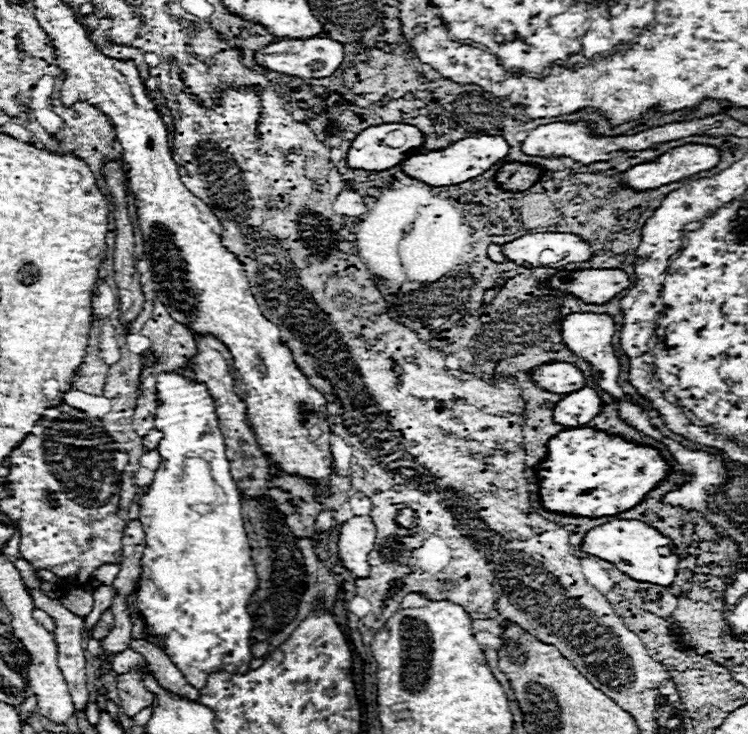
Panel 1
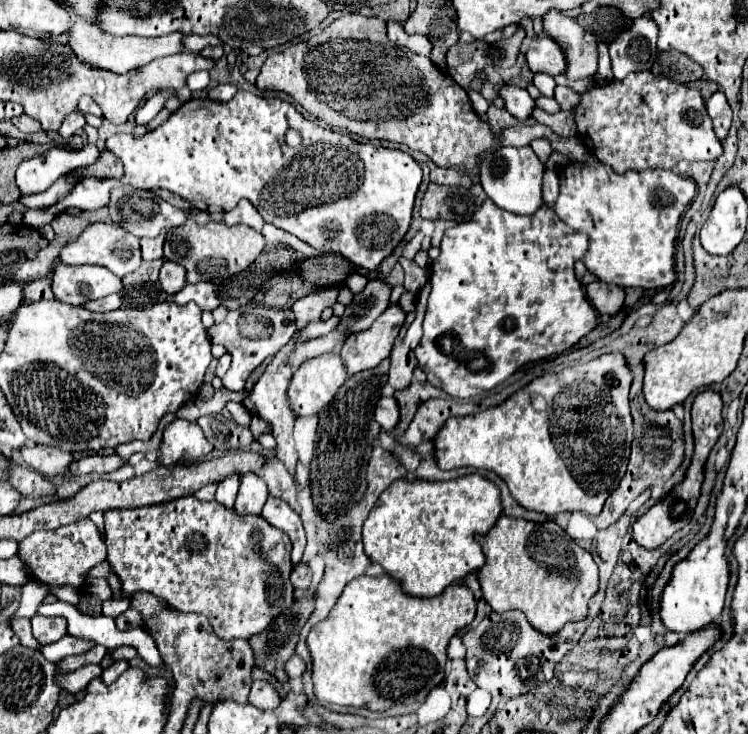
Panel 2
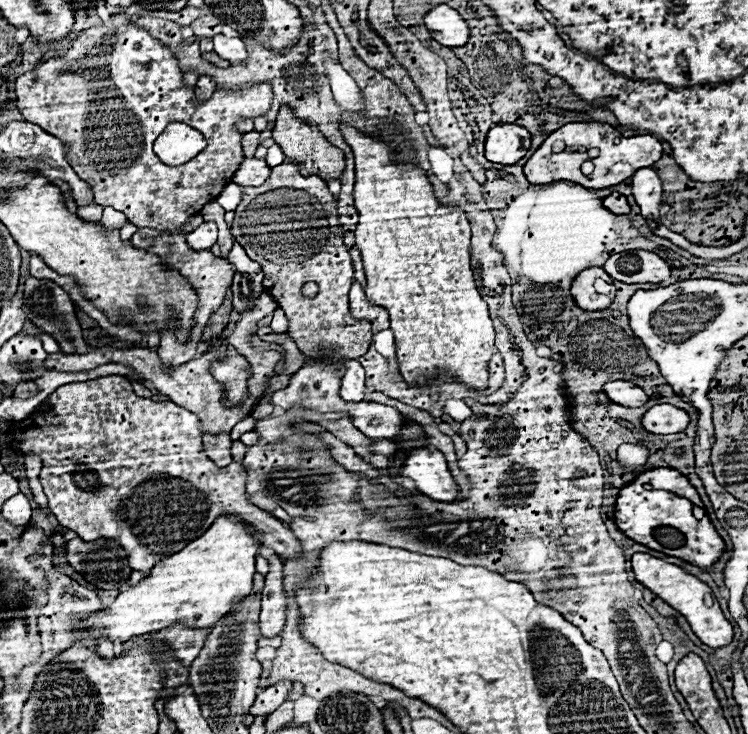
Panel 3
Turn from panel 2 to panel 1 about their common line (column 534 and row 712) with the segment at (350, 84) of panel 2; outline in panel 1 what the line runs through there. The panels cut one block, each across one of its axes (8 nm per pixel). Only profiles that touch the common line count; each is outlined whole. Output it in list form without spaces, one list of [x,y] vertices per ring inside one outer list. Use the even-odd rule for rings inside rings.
[[[140,672],[120,674],[116,680],[116,690],[120,698],[120,706],[126,716],[136,716],[140,710],[152,704],[154,694],[148,692],[140,680]]]

